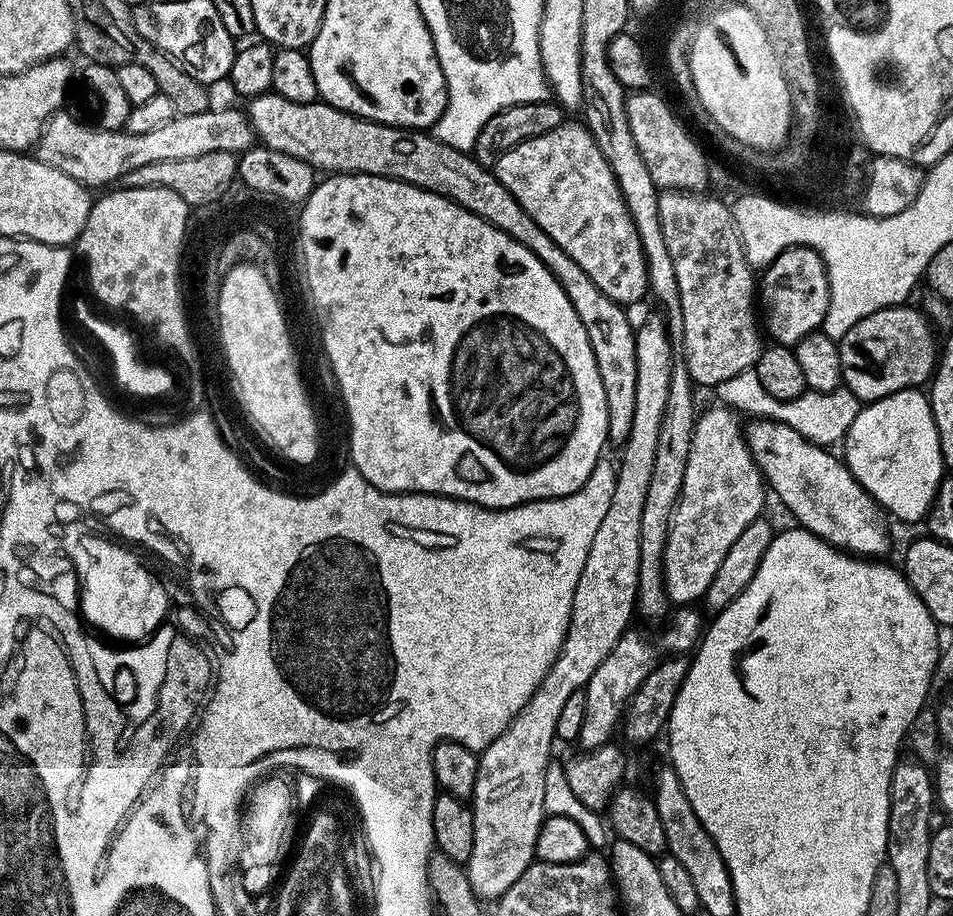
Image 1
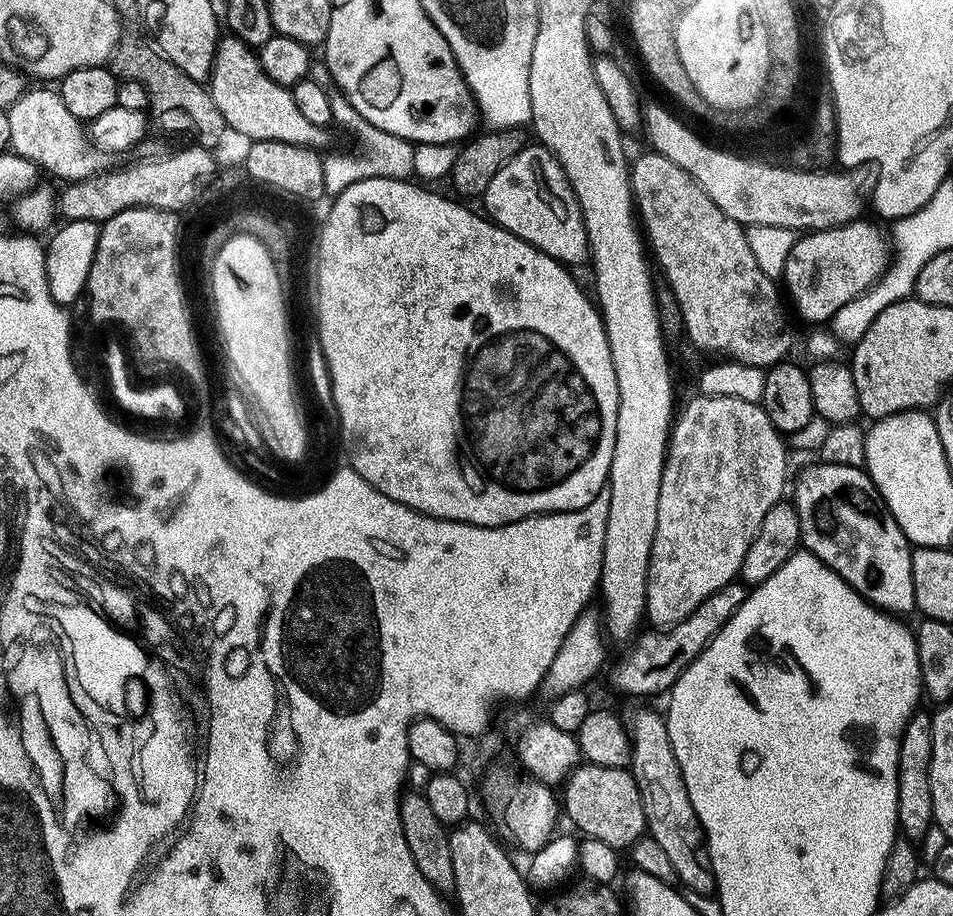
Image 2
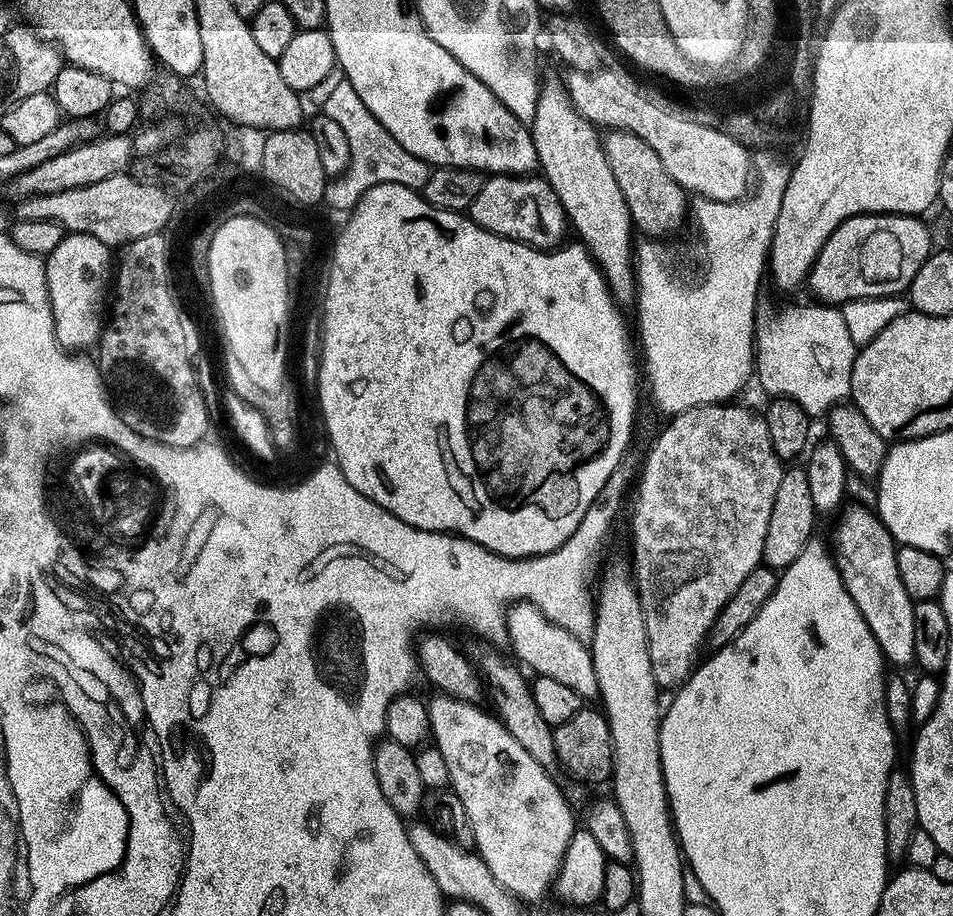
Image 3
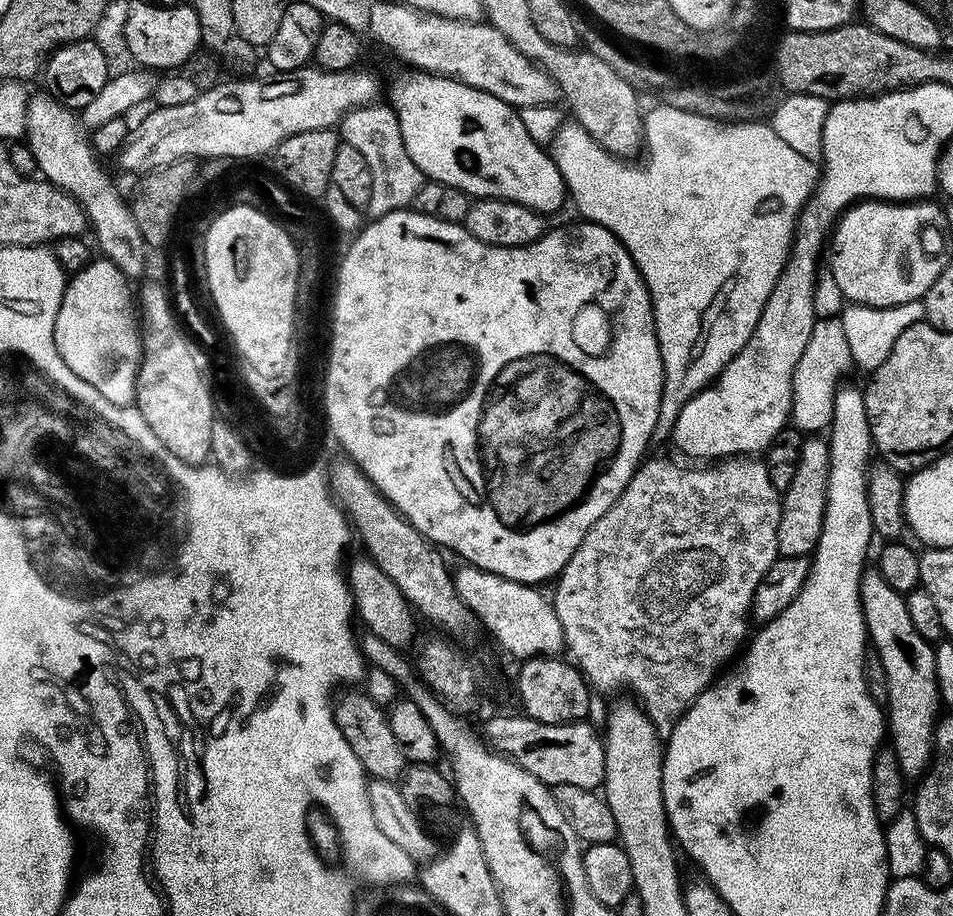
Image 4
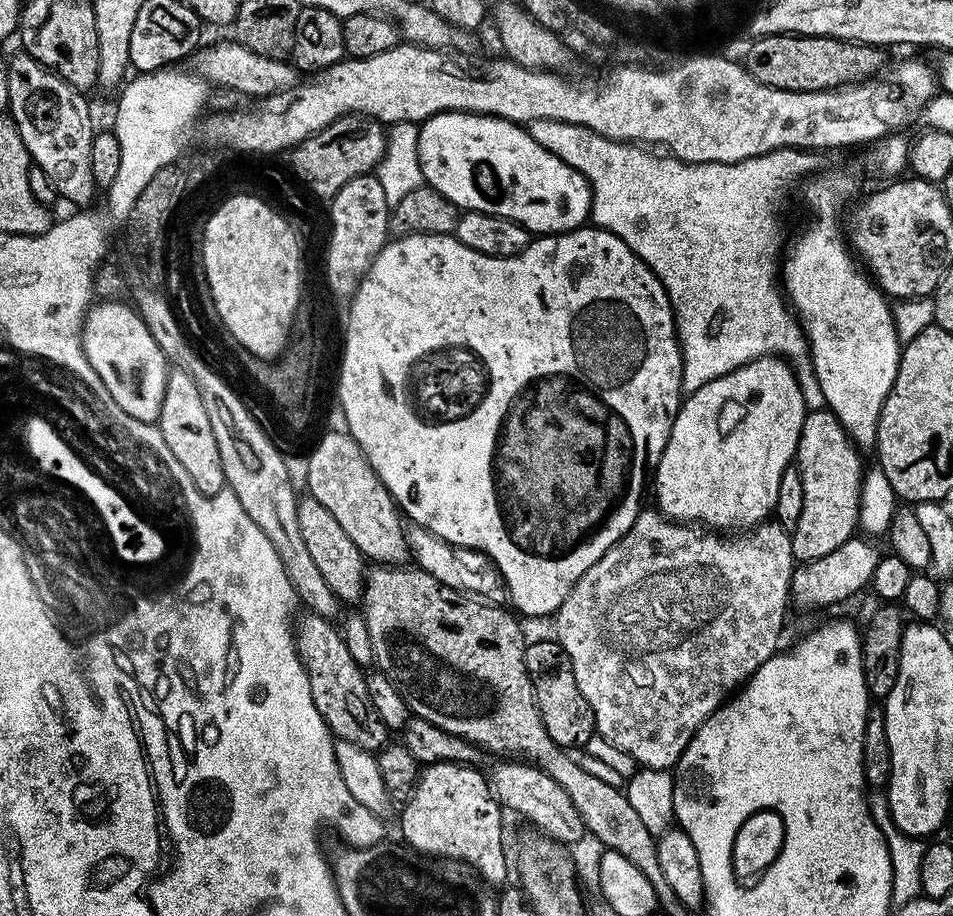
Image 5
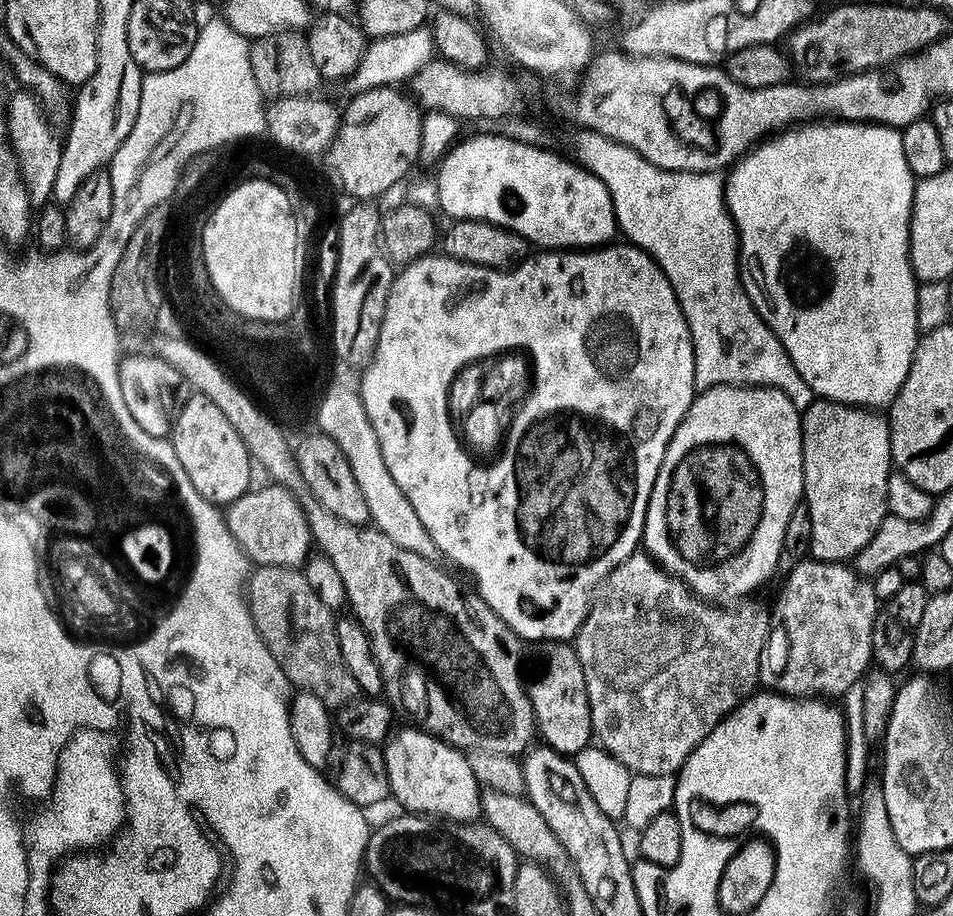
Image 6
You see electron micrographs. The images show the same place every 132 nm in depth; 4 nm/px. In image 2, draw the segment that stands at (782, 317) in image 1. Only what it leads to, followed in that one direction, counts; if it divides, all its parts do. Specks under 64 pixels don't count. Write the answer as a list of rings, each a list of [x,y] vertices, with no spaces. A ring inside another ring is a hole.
[[[861,218],[837,228],[812,230],[794,242],[784,263],[782,284],[797,314],[816,324],[812,326],[827,325],[842,306],[879,282],[892,263],[894,249],[885,229],[883,232],[866,220]]]

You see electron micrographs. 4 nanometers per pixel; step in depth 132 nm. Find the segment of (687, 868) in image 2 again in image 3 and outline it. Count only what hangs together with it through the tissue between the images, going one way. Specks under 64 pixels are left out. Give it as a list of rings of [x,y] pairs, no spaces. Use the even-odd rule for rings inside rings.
[[[513,604],[508,609],[507,618],[507,643],[512,644],[513,650],[516,651],[515,659],[525,669],[533,668],[536,676],[555,678],[556,681],[563,682],[568,689],[574,690],[574,694],[580,696],[581,701],[595,701],[599,697],[598,678],[592,665],[592,654],[585,641],[574,638],[574,634],[562,630],[562,626],[550,622],[550,618],[546,618],[540,608],[534,607],[533,604]]]

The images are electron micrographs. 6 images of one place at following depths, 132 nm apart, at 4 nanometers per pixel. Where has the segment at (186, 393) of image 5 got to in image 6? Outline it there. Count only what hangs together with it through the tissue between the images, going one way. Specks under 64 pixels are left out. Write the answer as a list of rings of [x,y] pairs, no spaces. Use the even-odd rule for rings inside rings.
[[[192,394],[179,405],[172,423],[170,439],[182,470],[194,482],[194,490],[214,505],[227,506],[242,498],[253,487],[254,461],[249,456],[238,430],[226,418],[226,414],[208,396]]]

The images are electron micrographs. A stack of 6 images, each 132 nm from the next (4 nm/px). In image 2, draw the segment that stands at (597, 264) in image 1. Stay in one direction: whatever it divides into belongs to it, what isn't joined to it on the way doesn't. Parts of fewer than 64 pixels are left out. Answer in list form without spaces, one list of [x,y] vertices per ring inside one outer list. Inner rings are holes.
[[[543,146],[535,147],[524,147],[506,162],[506,166],[502,166],[502,170],[498,170],[498,174],[494,174],[482,197],[483,211],[493,224],[505,228],[565,266],[573,266],[579,260],[587,261],[590,256],[588,235],[580,203],[576,201],[574,190],[556,157]]]

